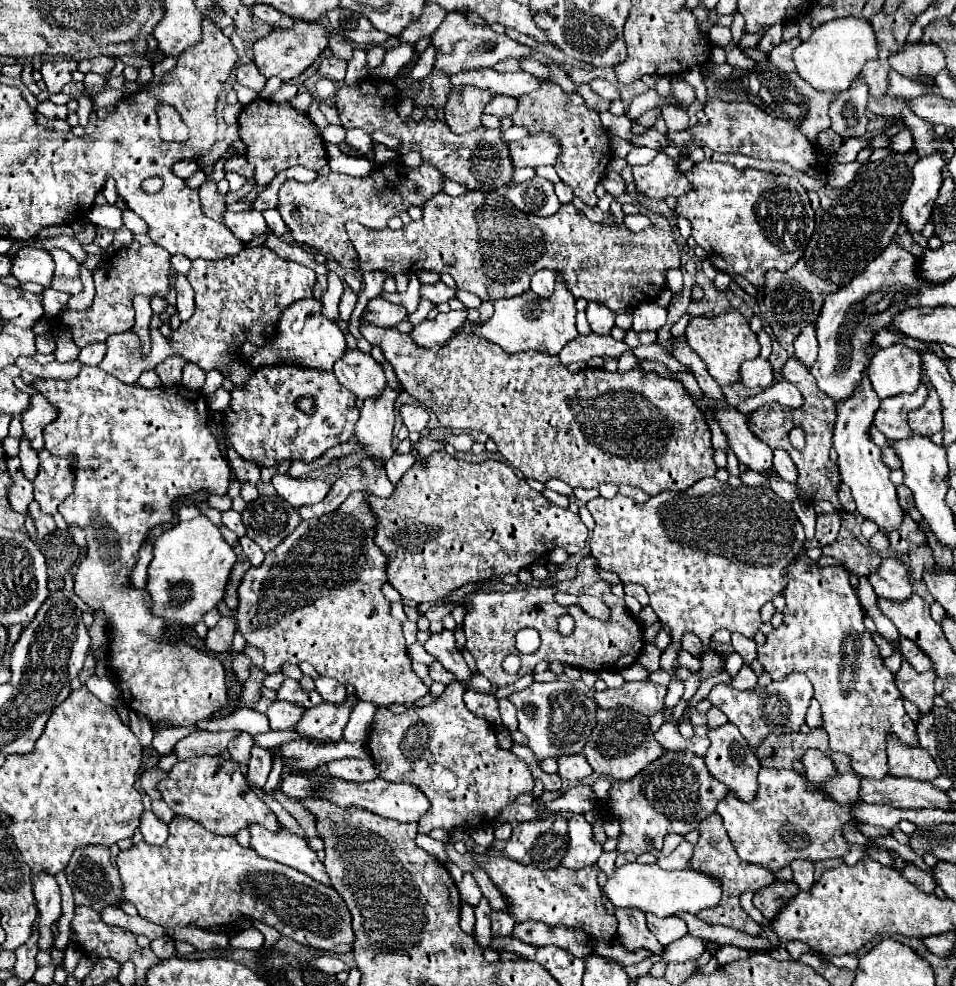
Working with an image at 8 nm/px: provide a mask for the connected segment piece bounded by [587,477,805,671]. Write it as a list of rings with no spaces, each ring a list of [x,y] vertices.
[[[711,477],[697,481],[681,493],[659,493],[645,503],[635,503],[621,493],[613,499],[597,497],[587,503],[587,509],[595,519],[595,529],[589,537],[591,555],[605,571],[615,573],[623,583],[643,585],[651,597],[651,609],[669,625],[671,645],[661,657],[661,667],[671,671],[677,665],[675,649],[681,647],[685,631],[695,633],[703,643],[709,643],[711,635],[719,629],[753,637],[761,627],[759,609],[785,589],[785,569],[789,561],[795,561],[805,541],[803,525],[793,513],[791,503],[781,499],[769,485],[741,485],[733,489]]]

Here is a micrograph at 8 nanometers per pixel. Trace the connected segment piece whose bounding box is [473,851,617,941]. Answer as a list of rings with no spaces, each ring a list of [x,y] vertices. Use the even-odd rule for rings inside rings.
[[[473,851],[473,859],[481,869],[487,871],[491,881],[497,885],[497,889],[503,893],[507,899],[507,913],[513,915],[517,921],[541,921],[547,925],[563,925],[563,927],[573,927],[585,931],[593,939],[605,939],[613,941],[617,937],[617,921],[611,919],[607,913],[603,899],[601,899],[601,889],[597,885],[597,865],[589,865],[583,869],[567,869],[567,867],[557,867],[557,869],[547,869],[541,871],[537,867],[521,865],[509,857],[493,857],[493,855],[483,855]]]

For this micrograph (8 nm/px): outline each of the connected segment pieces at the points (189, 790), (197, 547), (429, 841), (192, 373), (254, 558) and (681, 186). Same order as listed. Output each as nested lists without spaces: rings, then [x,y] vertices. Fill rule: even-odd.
[[[201,755],[179,761],[169,777],[161,781],[159,789],[163,801],[177,815],[187,815],[217,835],[235,835],[239,829],[247,829],[251,823],[263,825],[269,831],[281,829],[273,811],[247,787],[239,765],[235,761],[225,761],[219,755]]]
[[[207,517],[179,521],[175,527],[155,539],[153,561],[149,563],[145,587],[151,595],[151,613],[169,623],[193,627],[223,599],[233,563],[233,547],[223,539],[219,527]]]
[[[418,833],[416,843],[420,848],[433,855],[440,862],[445,860],[447,855],[442,842],[434,840],[429,835]]]
[[[187,363],[183,369],[183,385],[197,391],[203,387],[203,383],[205,383],[205,371],[193,363]]]
[[[241,537],[239,539],[239,543],[241,543],[241,547],[243,547],[243,553],[247,555],[247,559],[251,561],[251,565],[261,565],[263,563],[263,559],[265,559],[265,553],[261,551],[261,547],[253,541],[253,539],[249,539],[249,537]]]
[[[659,151],[647,165],[635,165],[633,183],[637,193],[657,201],[663,201],[669,195],[681,197],[691,191],[689,179],[675,169],[675,161],[665,151]]]

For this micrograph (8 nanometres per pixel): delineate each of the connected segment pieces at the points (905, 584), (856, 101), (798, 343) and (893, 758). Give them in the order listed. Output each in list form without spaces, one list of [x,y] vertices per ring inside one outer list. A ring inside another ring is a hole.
[[[883,559],[877,573],[869,575],[875,593],[887,601],[905,601],[911,597],[907,569],[899,559]]]
[[[857,79],[853,85],[839,93],[837,99],[831,103],[829,117],[831,117],[831,129],[841,135],[843,139],[849,137],[861,137],[867,131],[867,115],[865,115],[865,105],[869,99],[869,91],[865,81]]]
[[[807,325],[801,335],[795,339],[795,357],[805,365],[811,367],[817,359],[817,339],[815,339],[815,325]]]
[[[889,737],[889,773],[893,777],[909,777],[931,781],[939,777],[939,769],[933,757],[921,747],[907,747],[899,743],[895,737]]]

